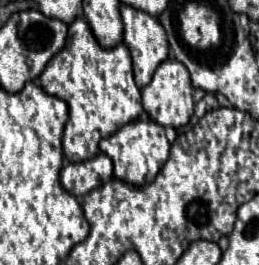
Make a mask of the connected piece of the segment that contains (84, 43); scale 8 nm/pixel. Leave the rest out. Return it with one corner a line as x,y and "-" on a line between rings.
83,18
69,26
67,42
45,66
39,82
47,94
67,102
69,120
63,132
63,152
69,162
83,162
99,154
99,140
143,114
141,92
133,80
131,54
121,42
115,48
101,48

